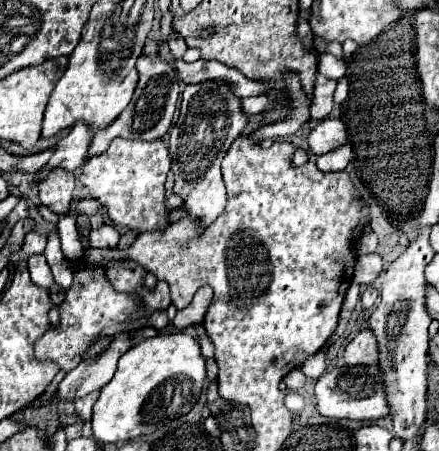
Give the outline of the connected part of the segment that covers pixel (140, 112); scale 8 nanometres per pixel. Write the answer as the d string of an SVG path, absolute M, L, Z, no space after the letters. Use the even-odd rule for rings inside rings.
M141 53L139 59L137 59L137 71L139 71L139 83L137 83L137 89L133 93L133 99L131 99L129 107L125 107L125 111L113 123L109 123L105 129L99 129L95 133L95 139L93 139L91 149L89 149L89 157L105 151L105 147L115 137L149 141L149 139L157 139L157 137L167 133L167 129L171 125L171 119L173 119L173 113L175 113L175 103L177 103L177 97L179 97L177 71L161 53L157 53L155 57L151 57L147 53Z

